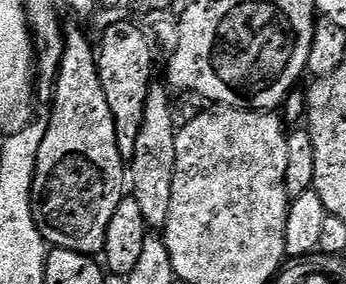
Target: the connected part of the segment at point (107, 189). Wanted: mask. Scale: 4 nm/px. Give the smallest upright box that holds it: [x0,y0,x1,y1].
[33,20,127,255]

